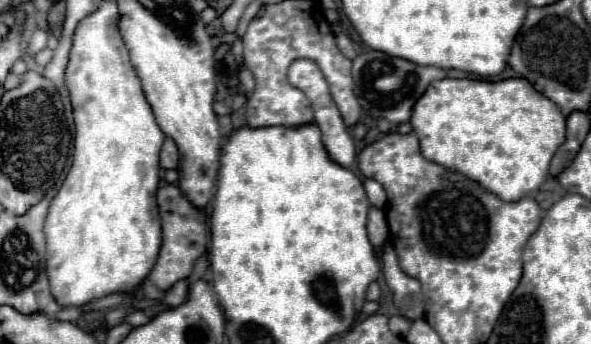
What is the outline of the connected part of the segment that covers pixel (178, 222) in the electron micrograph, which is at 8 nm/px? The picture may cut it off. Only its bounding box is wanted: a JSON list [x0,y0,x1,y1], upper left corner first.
[148,184,210,290]

